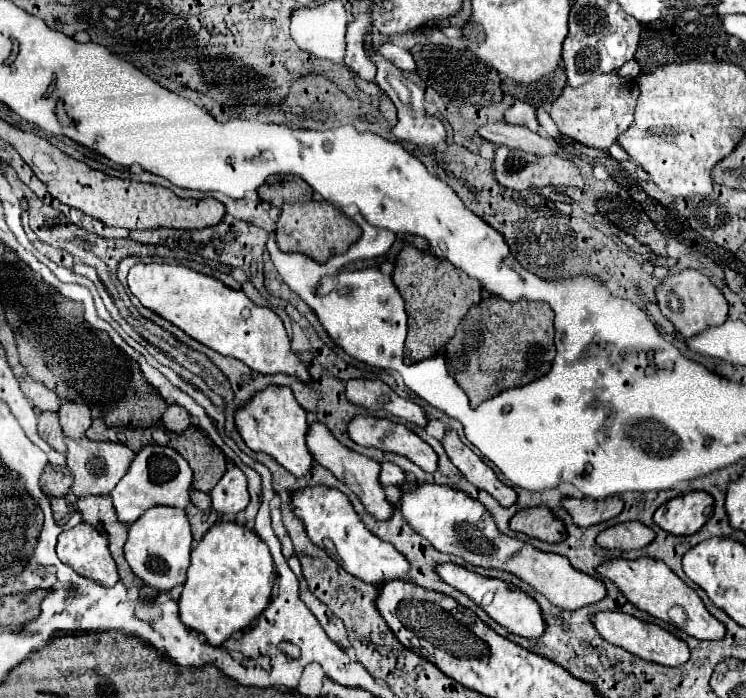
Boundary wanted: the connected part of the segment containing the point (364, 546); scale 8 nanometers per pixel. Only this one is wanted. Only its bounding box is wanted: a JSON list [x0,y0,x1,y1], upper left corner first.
[290,485,410,585]

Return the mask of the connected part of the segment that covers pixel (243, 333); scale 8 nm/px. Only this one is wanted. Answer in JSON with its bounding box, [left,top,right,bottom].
[128,263,310,381]

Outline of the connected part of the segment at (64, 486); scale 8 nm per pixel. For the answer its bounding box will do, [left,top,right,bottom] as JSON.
[40,465,72,497]

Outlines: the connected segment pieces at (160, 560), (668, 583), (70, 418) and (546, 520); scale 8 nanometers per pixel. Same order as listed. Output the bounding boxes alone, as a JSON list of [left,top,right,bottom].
[[124,507,192,591],[596,557,726,639],[58,403,92,439],[510,507,566,543]]

